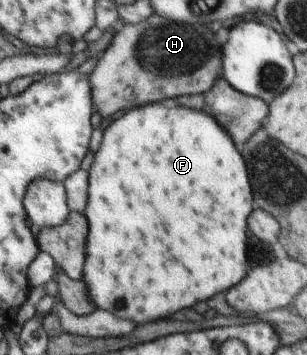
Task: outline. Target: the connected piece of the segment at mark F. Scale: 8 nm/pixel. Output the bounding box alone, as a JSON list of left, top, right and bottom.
[84,101,252,325]

